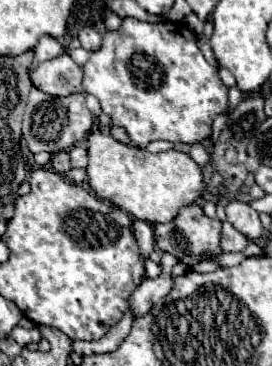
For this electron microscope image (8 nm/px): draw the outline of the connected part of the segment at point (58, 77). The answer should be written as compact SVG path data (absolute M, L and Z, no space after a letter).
M60 56L48 62L40 62L32 74L32 84L50 96L70 96L84 92L82 88L82 68L68 56Z

